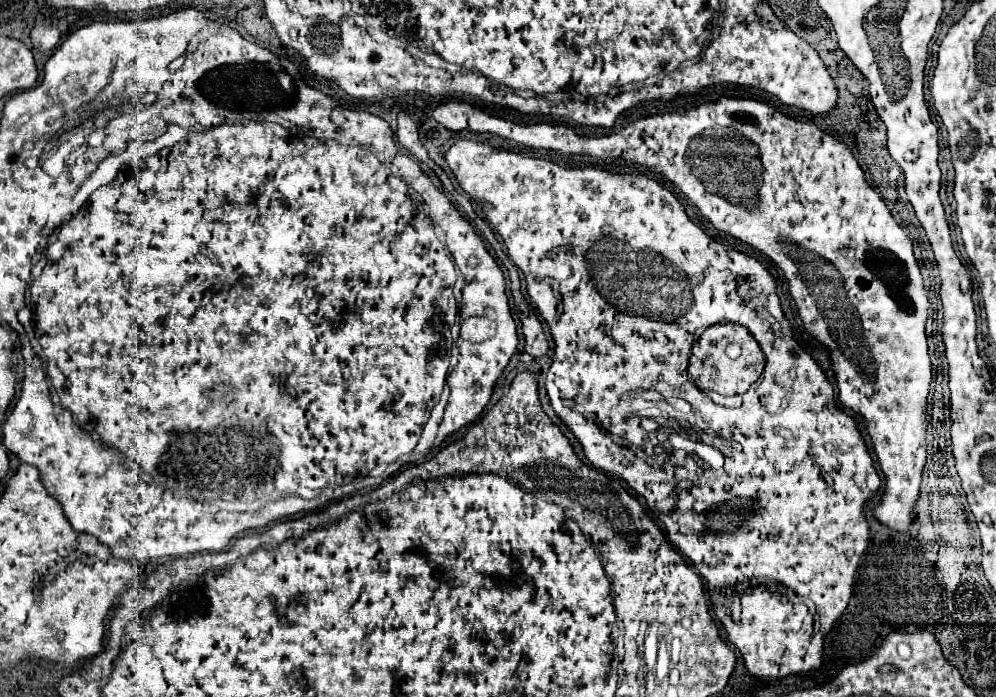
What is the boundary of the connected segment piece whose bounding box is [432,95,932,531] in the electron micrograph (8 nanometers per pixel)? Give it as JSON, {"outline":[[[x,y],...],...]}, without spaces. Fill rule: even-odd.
{"outline":[[[724,95],[690,109],[690,113],[674,111],[640,117],[622,131],[606,137],[580,137],[564,125],[516,125],[508,119],[486,115],[462,101],[440,103],[432,117],[450,131],[468,129],[476,133],[494,133],[526,147],[552,149],[568,155],[592,155],[600,159],[624,157],[646,165],[666,175],[718,231],[766,253],[784,271],[790,295],[798,305],[806,331],[830,347],[840,403],[864,415],[868,423],[880,469],[886,475],[886,491],[880,505],[874,507],[874,517],[896,531],[908,529],[912,507],[918,499],[922,467],[926,463],[924,409],[932,367],[924,325],[930,301],[912,251],[912,241],[894,221],[884,199],[864,179],[862,169],[844,143],[822,133],[816,125],[796,121],[762,101]],[[826,261],[830,261],[838,273],[824,273],[828,269],[824,267],[828,265]]]}

